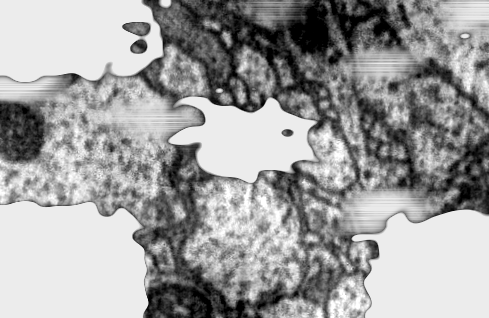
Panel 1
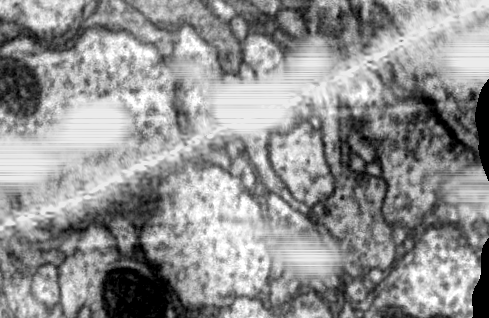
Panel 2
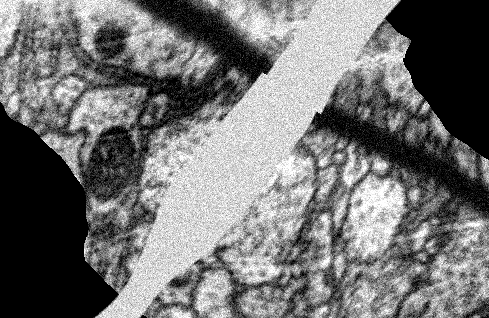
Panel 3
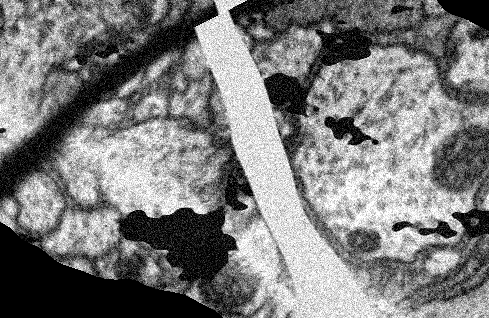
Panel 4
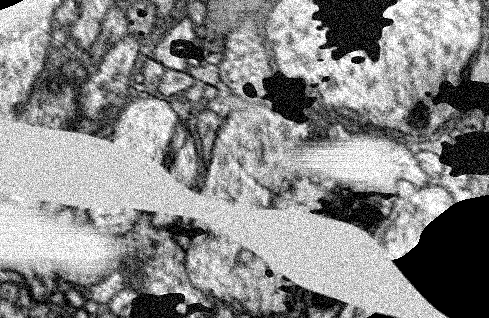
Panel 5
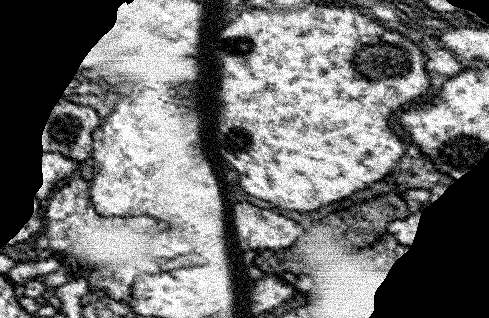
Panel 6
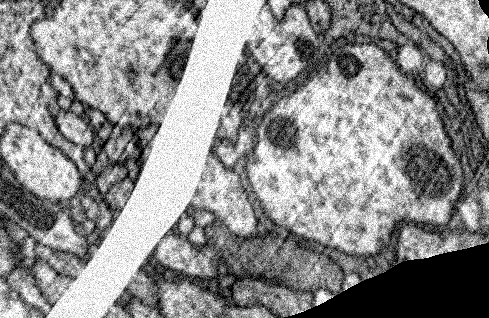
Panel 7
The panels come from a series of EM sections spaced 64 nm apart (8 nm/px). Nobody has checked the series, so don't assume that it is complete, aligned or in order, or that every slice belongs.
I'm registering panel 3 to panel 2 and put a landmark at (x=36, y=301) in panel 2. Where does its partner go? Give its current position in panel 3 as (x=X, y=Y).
(x=50, y=101)

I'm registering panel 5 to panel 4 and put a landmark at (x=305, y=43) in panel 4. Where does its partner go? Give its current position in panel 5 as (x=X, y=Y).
(x=243, y=36)

